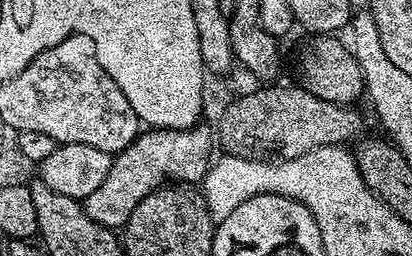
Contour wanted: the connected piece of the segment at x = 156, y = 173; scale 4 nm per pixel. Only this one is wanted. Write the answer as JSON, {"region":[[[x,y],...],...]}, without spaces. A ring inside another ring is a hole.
{"region":[[[203,124],[190,126],[187,130],[157,130],[147,128],[140,133],[120,154],[114,155],[109,168],[109,176],[96,190],[89,192],[85,199],[87,215],[89,220],[97,220],[97,224],[110,226],[112,228],[126,227],[129,216],[145,196],[149,196],[154,190],[160,189],[168,184],[199,184],[207,175],[207,168],[213,161],[211,154],[211,142],[213,146],[213,134],[203,127]]]}

